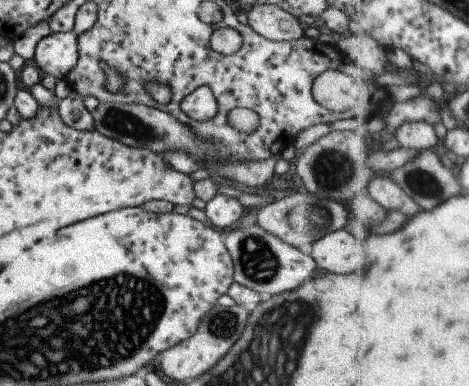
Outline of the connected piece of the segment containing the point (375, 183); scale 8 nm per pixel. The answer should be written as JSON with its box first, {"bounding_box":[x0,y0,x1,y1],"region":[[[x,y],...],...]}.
{"bounding_box":[368,174,423,216],"region":[[[379,174],[371,180],[368,186],[368,194],[379,204],[382,204],[387,210],[398,210],[403,214],[415,216],[423,208],[418,202],[415,202],[409,194],[399,186],[390,176],[390,174]]]}

